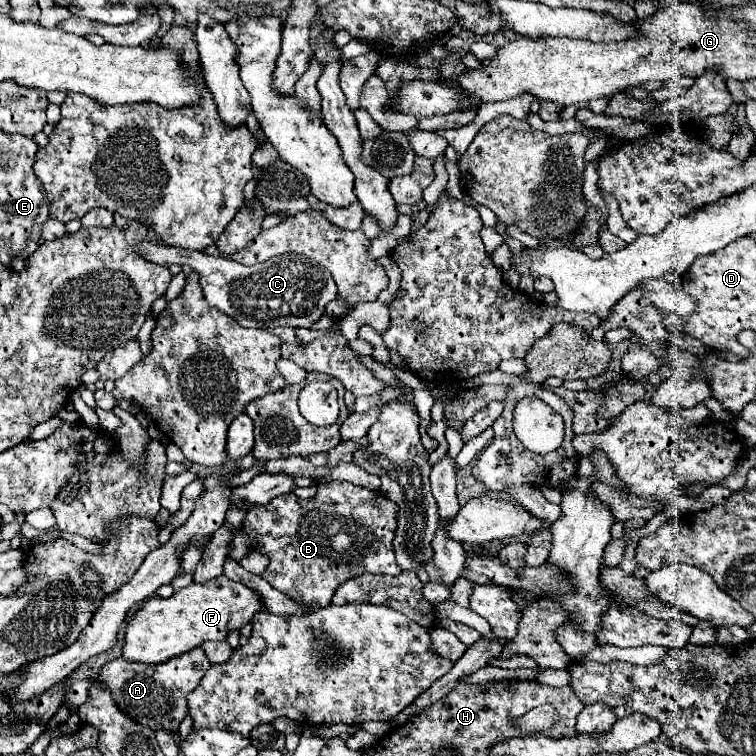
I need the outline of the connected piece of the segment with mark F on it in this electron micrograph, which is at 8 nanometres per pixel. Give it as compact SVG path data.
M224 575L210 579L204 585L192 583L190 587L176 591L170 599L154 595L146 599L128 621L124 631L122 657L148 665L166 663L168 659L188 653L206 641L226 639L230 629L240 629L258 611L262 611L260 597L252 589L244 587L242 583L234 583Z

